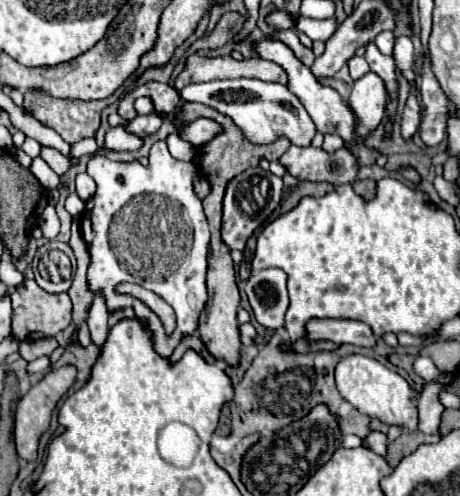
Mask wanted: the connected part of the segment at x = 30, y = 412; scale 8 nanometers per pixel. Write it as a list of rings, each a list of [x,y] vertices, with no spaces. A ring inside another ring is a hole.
[[[65,365],[61,369],[53,369],[49,371],[39,383],[35,383],[29,393],[25,393],[19,403],[17,403],[17,411],[15,411],[15,445],[17,445],[17,455],[21,459],[27,461],[35,461],[37,459],[37,445],[41,435],[49,429],[49,421],[51,421],[51,413],[57,405],[57,401],[67,393],[67,389],[75,383],[75,367],[73,365]]]

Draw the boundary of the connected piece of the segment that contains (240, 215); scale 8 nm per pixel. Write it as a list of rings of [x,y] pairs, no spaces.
[[[251,167],[239,173],[235,179],[231,179],[223,197],[223,227],[221,227],[221,237],[229,245],[229,249],[243,251],[251,233],[263,221],[269,219],[275,207],[279,207],[281,193],[283,193],[283,179],[261,167]]]

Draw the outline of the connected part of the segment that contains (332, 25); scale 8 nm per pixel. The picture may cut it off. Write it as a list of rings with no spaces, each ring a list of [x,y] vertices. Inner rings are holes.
[[[299,17],[299,31],[303,31],[307,37],[311,37],[313,41],[319,39],[319,41],[327,41],[335,31],[337,31],[339,23],[335,17],[329,17],[329,19],[323,19],[323,21],[315,21],[315,19],[305,19],[305,17]]]

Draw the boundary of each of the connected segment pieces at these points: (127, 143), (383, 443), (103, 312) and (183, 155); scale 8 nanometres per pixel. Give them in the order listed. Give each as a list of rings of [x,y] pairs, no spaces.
[[[113,127],[105,135],[105,149],[113,151],[135,151],[141,147],[141,143],[143,139],[127,133],[123,127]]]
[[[371,431],[365,435],[365,441],[369,443],[369,447],[377,453],[377,455],[385,455],[387,453],[387,435],[381,431]]]
[[[101,291],[93,293],[93,305],[89,309],[89,319],[87,319],[87,325],[89,325],[89,331],[91,331],[91,339],[101,347],[103,345],[103,339],[107,335],[107,305],[105,305],[105,297]]]
[[[177,133],[167,135],[167,145],[169,145],[169,151],[171,151],[171,155],[173,155],[175,159],[191,161],[191,159],[195,157],[195,147],[193,147],[189,141],[181,139]]]

